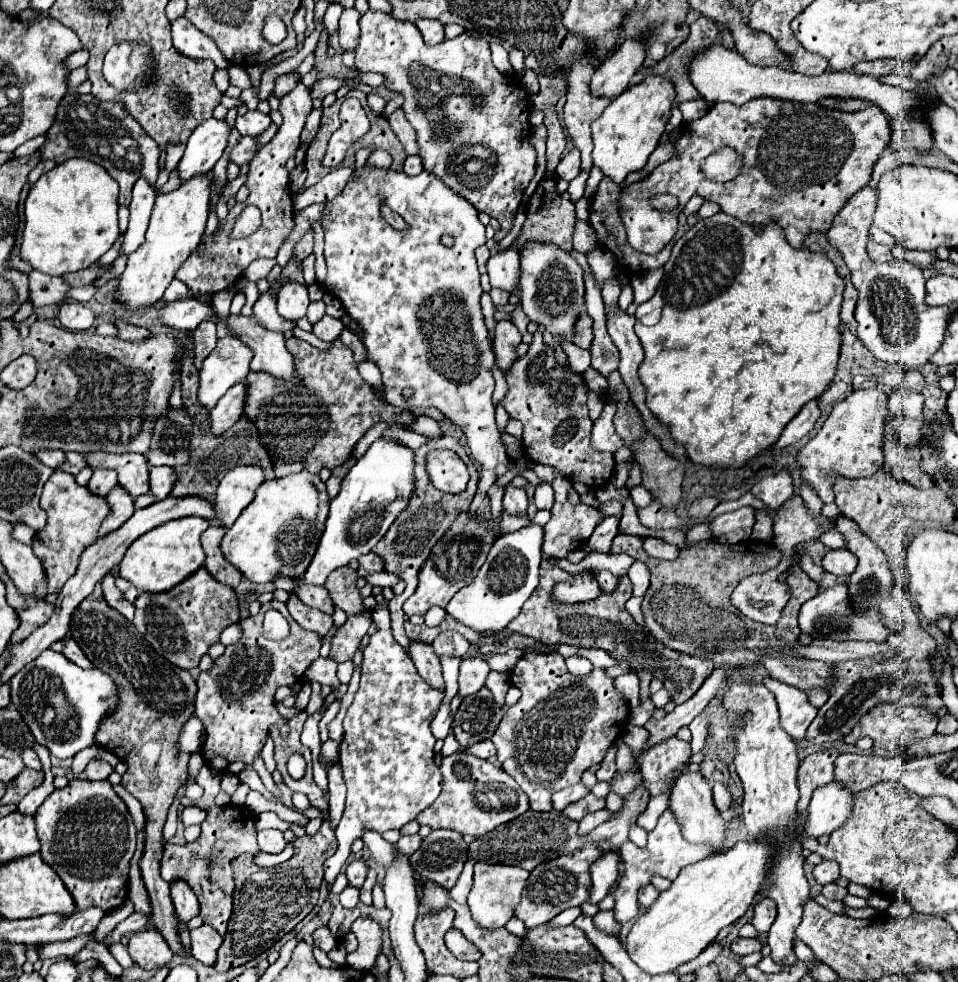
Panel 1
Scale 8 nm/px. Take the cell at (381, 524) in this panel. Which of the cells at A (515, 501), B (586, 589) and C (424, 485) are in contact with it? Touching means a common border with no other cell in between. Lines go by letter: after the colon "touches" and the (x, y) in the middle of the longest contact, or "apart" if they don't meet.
A: apart
B: apart
C: touches (405, 505)

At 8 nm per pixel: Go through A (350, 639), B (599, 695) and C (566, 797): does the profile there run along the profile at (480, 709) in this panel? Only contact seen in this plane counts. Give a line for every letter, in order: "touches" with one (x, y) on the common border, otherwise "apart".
A: apart
B: touches (498, 724)
C: apart

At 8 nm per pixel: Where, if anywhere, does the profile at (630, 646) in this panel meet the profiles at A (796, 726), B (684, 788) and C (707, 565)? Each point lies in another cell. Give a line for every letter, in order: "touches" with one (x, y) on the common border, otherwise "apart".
A: apart
B: apart
C: touches (669, 647)

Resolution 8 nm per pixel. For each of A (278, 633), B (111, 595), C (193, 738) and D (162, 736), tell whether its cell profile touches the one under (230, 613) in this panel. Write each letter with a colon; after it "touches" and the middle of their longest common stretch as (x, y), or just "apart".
A: apart
B: touches (134, 611)
C: apart
D: touches (155, 649)

